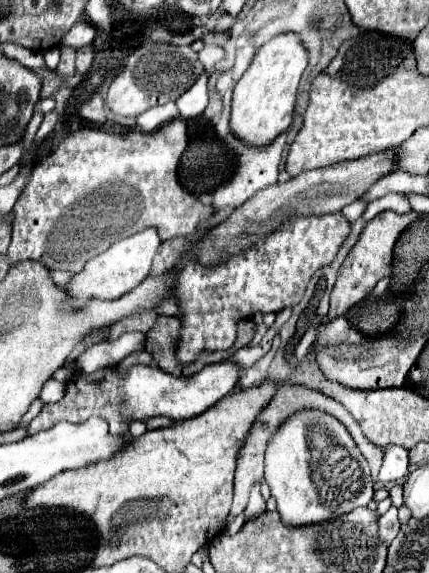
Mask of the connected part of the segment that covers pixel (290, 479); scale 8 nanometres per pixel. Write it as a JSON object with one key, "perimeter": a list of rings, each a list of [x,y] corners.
{"perimeter":[[[299,412],[295,418],[289,418],[269,442],[267,458],[265,458],[265,482],[271,488],[271,496],[277,502],[277,512],[285,526],[309,526],[319,524],[331,518],[339,518],[359,506],[367,506],[373,500],[373,480],[369,474],[369,466],[347,434],[345,426],[337,422],[333,416],[323,412]]]}

